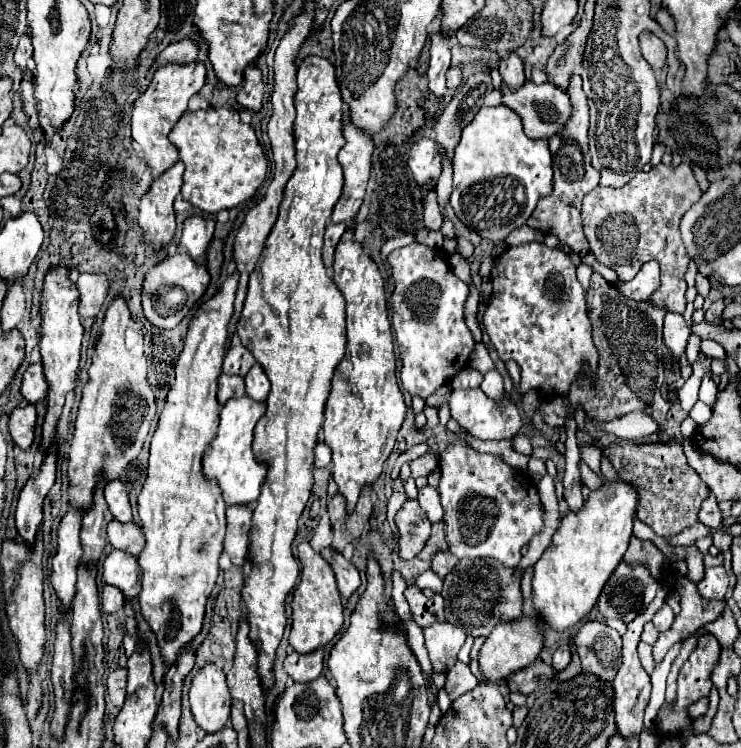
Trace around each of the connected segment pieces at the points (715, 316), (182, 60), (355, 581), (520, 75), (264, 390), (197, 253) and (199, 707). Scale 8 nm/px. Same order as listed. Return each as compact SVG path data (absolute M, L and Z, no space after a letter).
M724 300L714 302L714 304L706 310L706 322L712 324L712 326L720 326L720 324L722 324L722 320L720 320L722 312L724 312Z
M194 40L174 42L164 52L160 52L160 56L156 58L156 62L150 68L150 78L164 64L190 64L190 62L196 60L196 56L198 56L198 44Z
M324 548L320 554L334 568L340 594L344 598L350 598L352 592L360 586L360 574L358 574L356 566L350 560L346 560L340 552L336 552L334 548Z
M510 54L508 58L504 58L500 62L500 76L504 84L508 84L508 88L520 88L520 84L524 84L526 80L522 60L516 54Z
M256 362L250 372L246 374L246 394L254 400L266 400L270 392L270 382L266 372L260 368L260 364Z
M190 216L184 222L180 244L186 248L186 252L194 260L204 256L204 252L208 250L208 244L214 236L214 226L216 224L214 224L212 218L202 218L202 216Z
M206 664L196 678L192 680L190 686L190 708L194 714L196 724L206 730L206 732L218 732L226 726L226 722L230 720L230 690L226 686L226 674L222 672L222 668L214 666L214 664Z

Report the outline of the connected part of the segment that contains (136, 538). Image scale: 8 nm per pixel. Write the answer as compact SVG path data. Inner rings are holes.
M112 520L108 524L108 540L114 548L124 550L132 556L138 556L144 548L144 534L140 532L140 526L134 522L120 524L118 520Z

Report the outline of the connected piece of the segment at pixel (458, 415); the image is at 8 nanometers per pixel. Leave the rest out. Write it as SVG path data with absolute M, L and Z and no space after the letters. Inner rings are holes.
M472 388L472 390L454 390L450 400L450 412L452 418L466 428L474 438L480 440L502 440L502 438L512 438L518 428L522 426L522 418L520 418L520 410L516 408L516 404L512 404L508 400L508 396L502 400L502 404L496 404L492 398L488 398L480 388Z

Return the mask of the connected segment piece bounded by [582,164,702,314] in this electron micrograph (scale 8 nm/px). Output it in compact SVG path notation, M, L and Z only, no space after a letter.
M658 164L650 172L638 172L622 188L594 188L584 196L582 202L584 234L590 242L592 254L598 258L600 264L606 264L616 270L618 278L624 282L632 280L644 262L652 258L658 260L662 284L650 296L650 302L658 308L668 308L670 312L684 314L684 274L690 258L686 256L678 224L680 218L688 212L688 208L700 200L700 196L702 190L688 164L680 164L676 170L672 166Z

